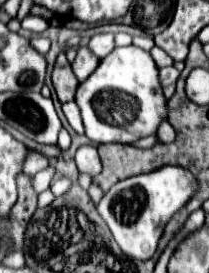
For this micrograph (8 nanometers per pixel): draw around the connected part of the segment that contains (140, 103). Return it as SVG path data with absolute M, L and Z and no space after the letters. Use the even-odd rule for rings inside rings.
M128 45L116 47L106 55L96 71L78 85L76 105L80 107L86 137L102 143L134 143L156 133L158 123L166 117L166 99L158 83L158 67L150 53Z

